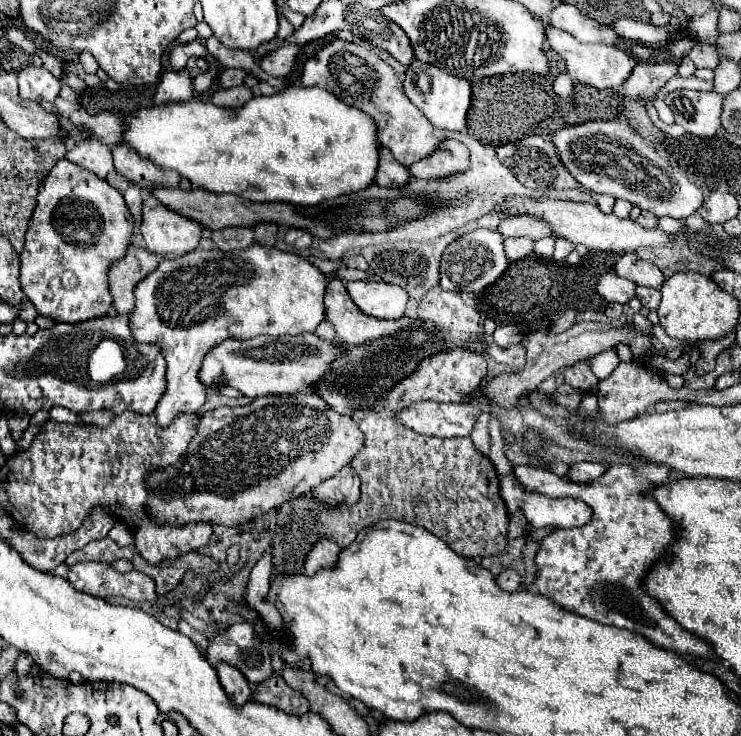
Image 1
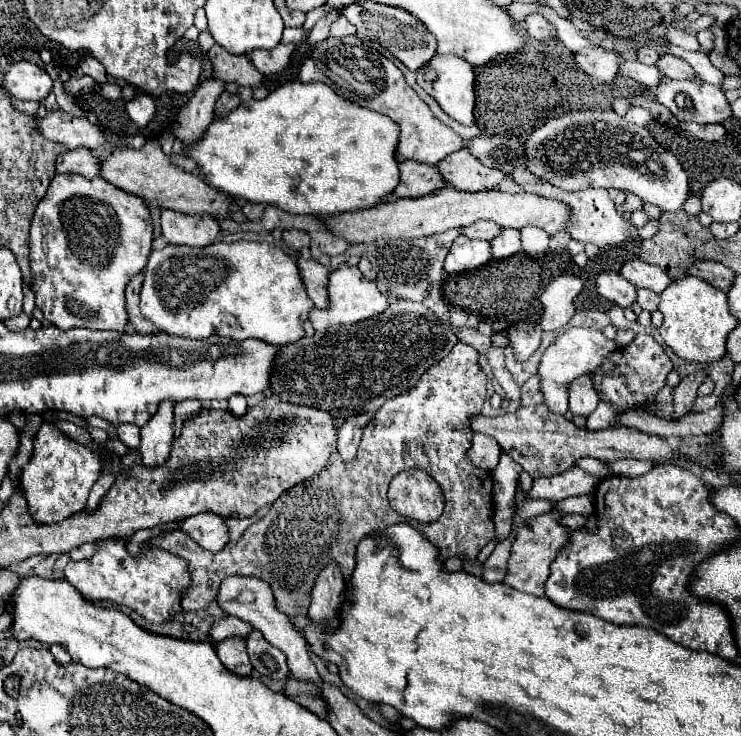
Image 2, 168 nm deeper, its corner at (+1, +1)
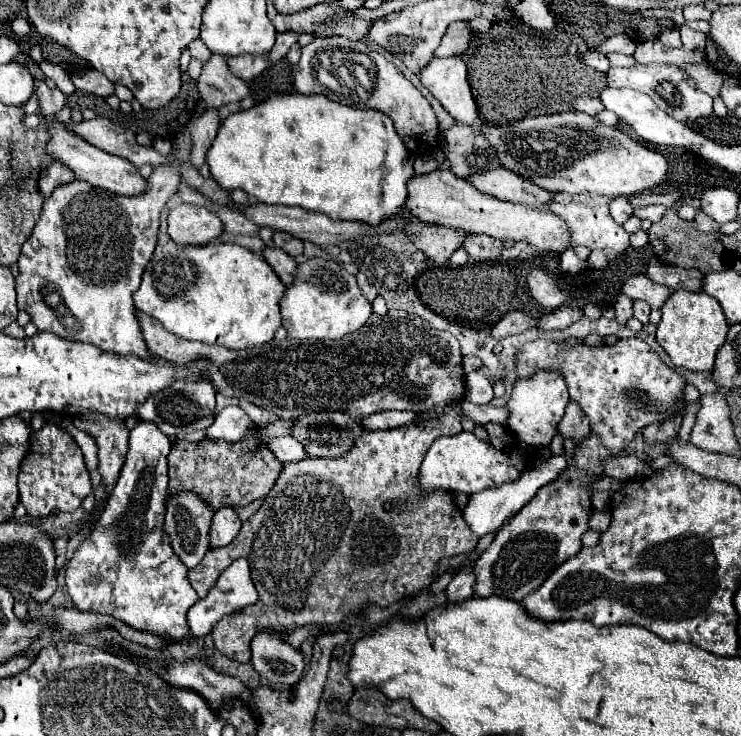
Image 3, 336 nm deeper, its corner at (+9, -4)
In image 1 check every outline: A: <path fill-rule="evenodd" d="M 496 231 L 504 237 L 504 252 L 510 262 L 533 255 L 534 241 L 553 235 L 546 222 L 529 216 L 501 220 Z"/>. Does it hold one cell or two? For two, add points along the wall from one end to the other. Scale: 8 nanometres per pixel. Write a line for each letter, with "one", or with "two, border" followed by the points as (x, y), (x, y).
A: two, border (504, 239), (511, 236), (524, 235), (534, 240)

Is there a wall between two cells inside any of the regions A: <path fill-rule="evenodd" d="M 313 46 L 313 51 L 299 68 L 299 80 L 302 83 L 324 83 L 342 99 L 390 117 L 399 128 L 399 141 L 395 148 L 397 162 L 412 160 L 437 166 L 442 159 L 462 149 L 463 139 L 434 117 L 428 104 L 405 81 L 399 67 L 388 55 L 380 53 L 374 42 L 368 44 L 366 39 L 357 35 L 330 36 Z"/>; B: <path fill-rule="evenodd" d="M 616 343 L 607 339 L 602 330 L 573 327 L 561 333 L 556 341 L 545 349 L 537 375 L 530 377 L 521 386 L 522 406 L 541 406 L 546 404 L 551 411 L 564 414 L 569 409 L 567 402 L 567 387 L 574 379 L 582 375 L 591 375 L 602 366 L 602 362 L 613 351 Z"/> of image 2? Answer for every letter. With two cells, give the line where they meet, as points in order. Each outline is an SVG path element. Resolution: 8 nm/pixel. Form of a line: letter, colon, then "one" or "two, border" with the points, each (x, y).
A: one
B: two, border (538, 372), (541, 388), (545, 403)

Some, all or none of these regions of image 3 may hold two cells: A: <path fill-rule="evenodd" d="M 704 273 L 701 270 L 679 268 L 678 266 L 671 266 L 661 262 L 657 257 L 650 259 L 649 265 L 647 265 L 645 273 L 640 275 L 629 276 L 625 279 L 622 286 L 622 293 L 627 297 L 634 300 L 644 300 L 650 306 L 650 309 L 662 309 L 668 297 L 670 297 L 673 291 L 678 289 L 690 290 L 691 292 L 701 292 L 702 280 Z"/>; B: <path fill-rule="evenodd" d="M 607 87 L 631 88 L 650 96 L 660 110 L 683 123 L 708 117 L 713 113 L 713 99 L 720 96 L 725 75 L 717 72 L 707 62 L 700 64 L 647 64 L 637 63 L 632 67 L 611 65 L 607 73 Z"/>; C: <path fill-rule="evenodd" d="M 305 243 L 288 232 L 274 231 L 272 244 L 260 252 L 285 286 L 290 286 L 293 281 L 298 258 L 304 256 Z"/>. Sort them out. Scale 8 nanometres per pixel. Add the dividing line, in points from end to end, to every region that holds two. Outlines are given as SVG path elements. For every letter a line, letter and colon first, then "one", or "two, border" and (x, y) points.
A: two, border (644, 275), (653, 282), (665, 284), (673, 290)
B: two, border (679, 66), (688, 74), (692, 82), (705, 91), (712, 99)
C: two, border (272, 244), (285, 251), (297, 259)

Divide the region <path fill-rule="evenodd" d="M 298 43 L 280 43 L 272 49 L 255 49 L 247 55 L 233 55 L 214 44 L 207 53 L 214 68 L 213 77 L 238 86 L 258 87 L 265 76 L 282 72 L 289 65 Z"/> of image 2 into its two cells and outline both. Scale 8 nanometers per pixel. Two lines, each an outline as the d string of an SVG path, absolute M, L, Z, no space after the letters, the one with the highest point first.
M280 43L272 49L255 49L247 56L250 62L261 71L264 76L282 72L289 65L292 52L298 43Z
M217 44L206 53L214 68L213 77L238 86L255 88L262 84L265 76L254 67L247 55L233 55Z

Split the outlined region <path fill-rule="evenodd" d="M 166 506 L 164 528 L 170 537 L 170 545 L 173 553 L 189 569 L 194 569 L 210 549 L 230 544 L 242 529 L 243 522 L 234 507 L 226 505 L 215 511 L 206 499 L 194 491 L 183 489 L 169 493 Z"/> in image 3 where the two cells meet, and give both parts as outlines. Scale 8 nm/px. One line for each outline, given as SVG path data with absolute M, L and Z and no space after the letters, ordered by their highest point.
M185 489L169 493L166 506L164 528L170 537L173 553L186 567L194 569L211 549L210 532L215 510L200 494Z
M222 506L215 511L210 532L211 549L223 548L230 544L242 529L242 523L236 509L232 506Z

